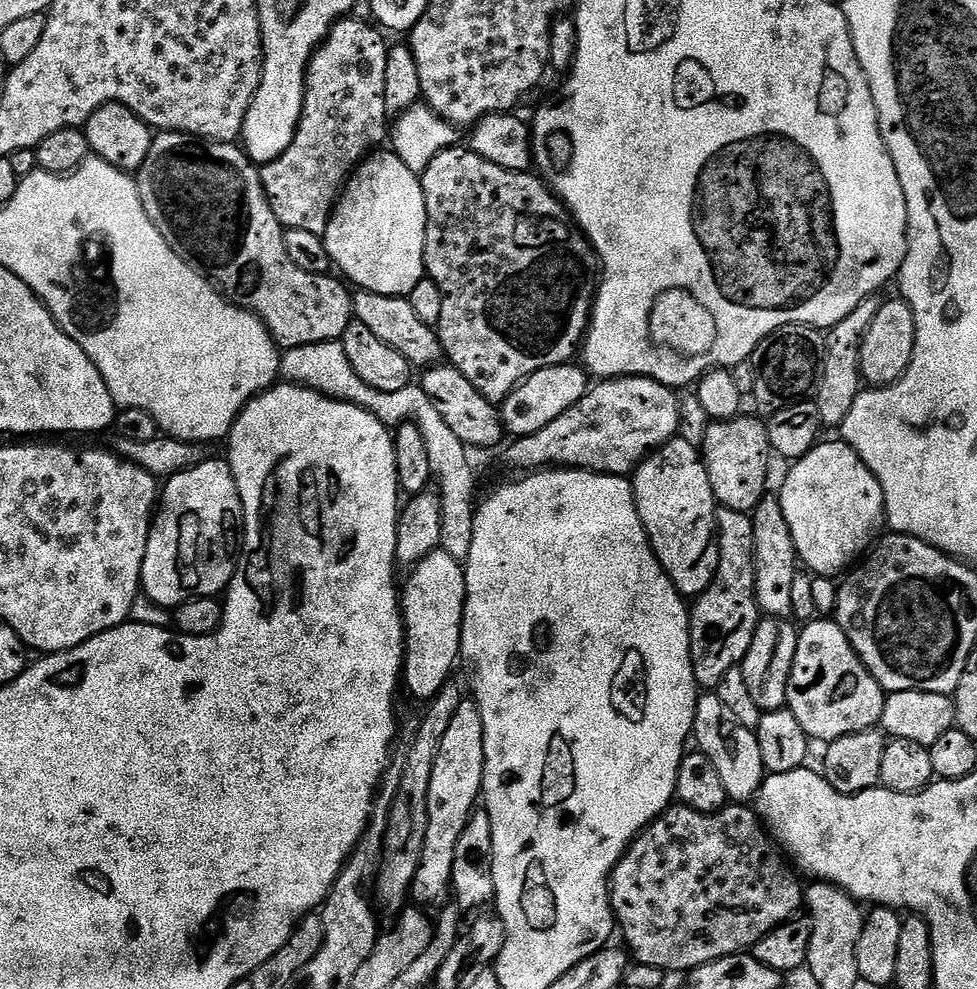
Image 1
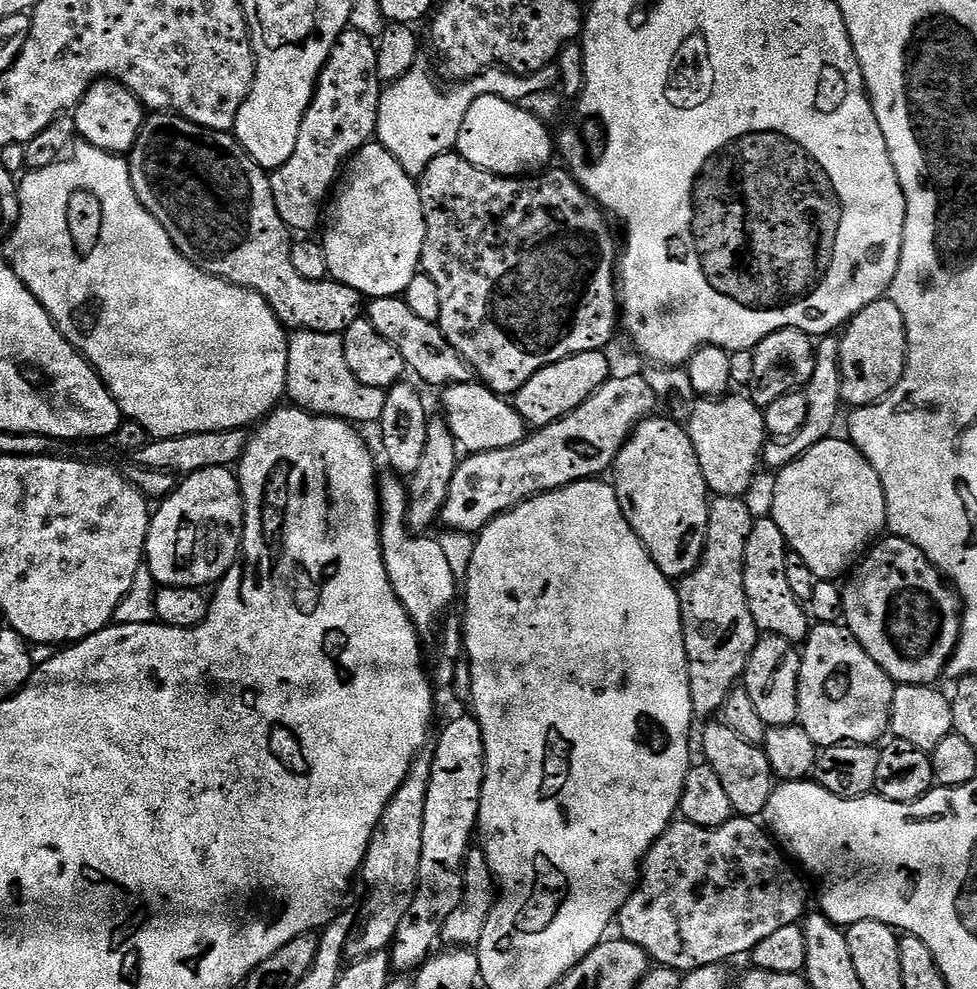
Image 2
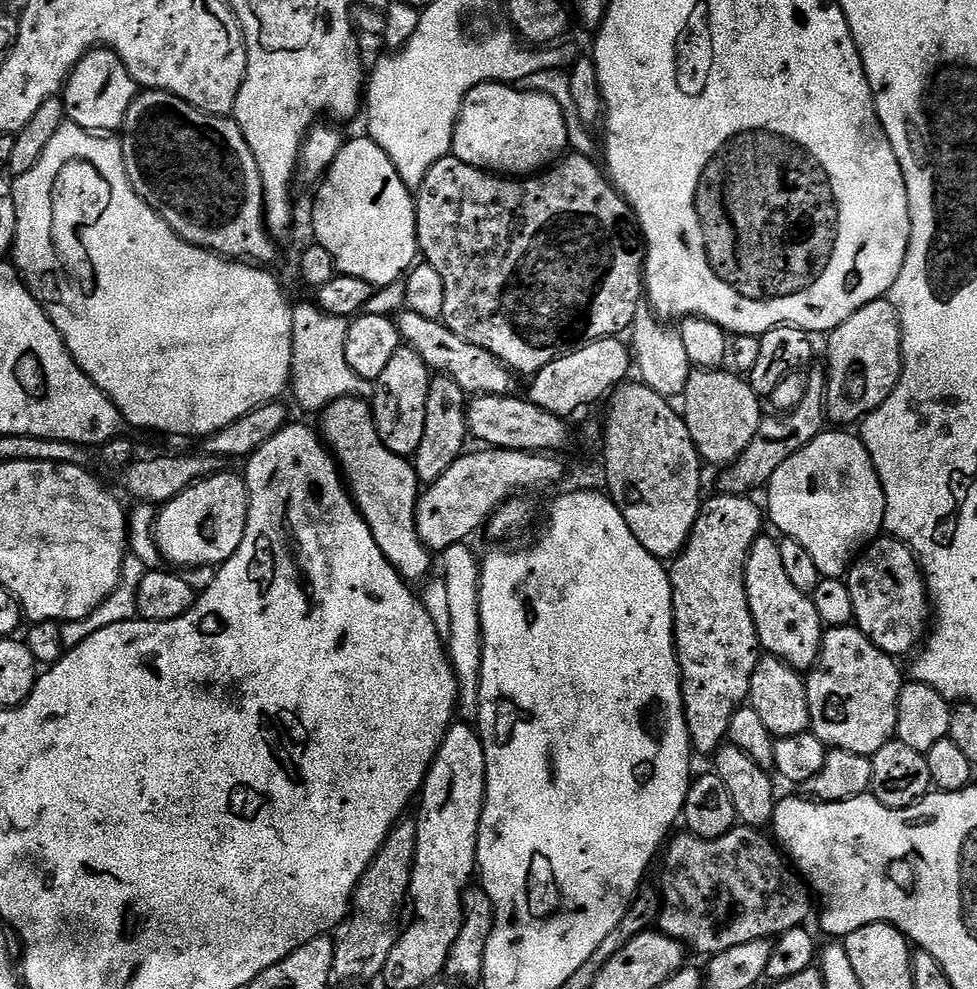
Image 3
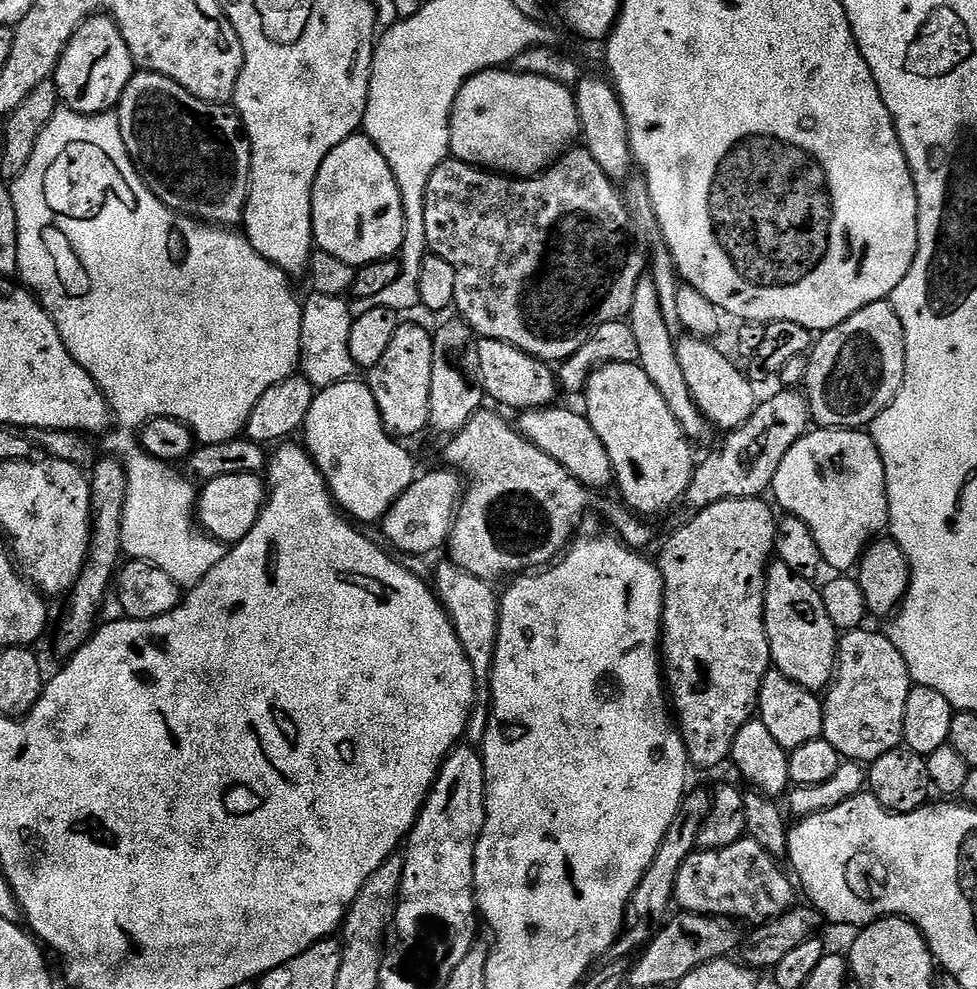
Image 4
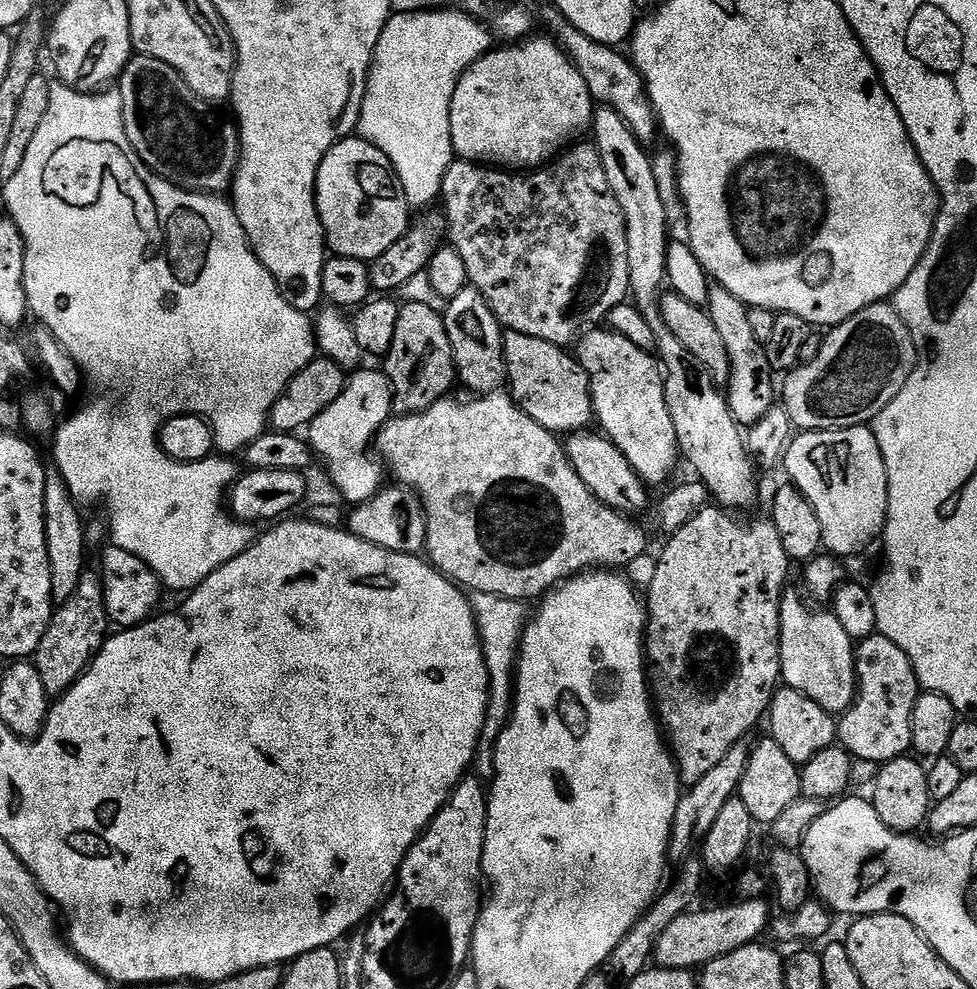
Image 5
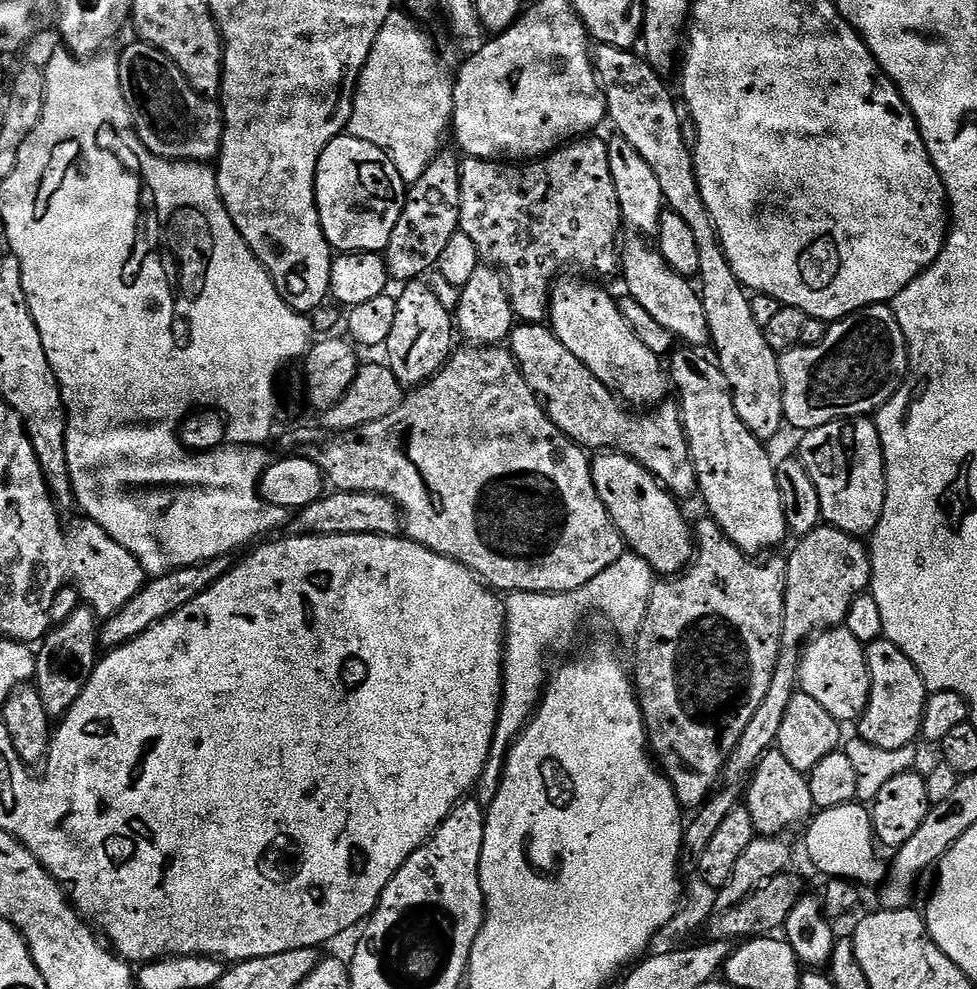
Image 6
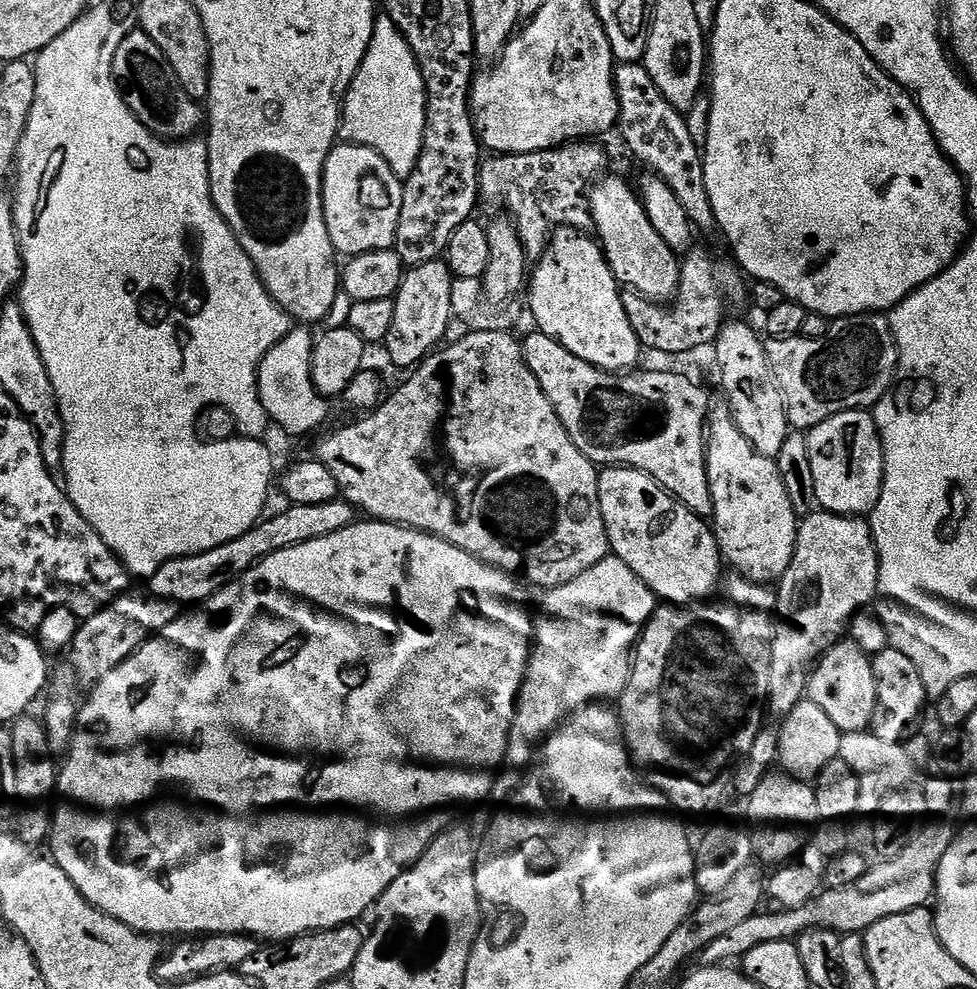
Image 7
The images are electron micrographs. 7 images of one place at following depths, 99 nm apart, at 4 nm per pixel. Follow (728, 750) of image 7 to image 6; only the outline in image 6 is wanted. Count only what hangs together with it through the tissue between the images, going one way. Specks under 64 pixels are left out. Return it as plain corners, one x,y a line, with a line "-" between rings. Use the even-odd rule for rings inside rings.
704,518
700,525
694,528
694,555
690,567
671,577
661,579
653,583
650,606
646,610
646,618
642,622
640,632
634,638
636,644
636,676
634,672
634,687
640,701
644,728
648,732
648,746
655,763
658,765
664,777
672,783
672,789
676,791
676,798
685,809
695,810
705,803
717,791
722,777
725,775
728,759
738,746
738,738
742,738
742,730
754,718
758,706
762,706
762,698
770,690
770,682
774,678
776,663
782,651
780,639
784,629
784,599
786,598
786,574
788,573
788,561
783,555
772,554
767,558
753,558
747,556
730,538
724,536
724,531
716,525
711,518

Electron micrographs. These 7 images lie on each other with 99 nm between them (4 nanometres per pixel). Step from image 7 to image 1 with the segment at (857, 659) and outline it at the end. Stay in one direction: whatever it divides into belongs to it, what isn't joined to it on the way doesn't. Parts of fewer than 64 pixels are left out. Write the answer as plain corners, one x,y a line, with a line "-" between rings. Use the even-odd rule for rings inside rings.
765,495
761,500
759,506
756,507
755,512
751,513
752,525
754,526
754,554
756,555
756,604
759,606
761,613
768,618
788,618
792,616
792,603
794,597
790,595
794,591
794,578
798,571
798,557
796,554
796,547
794,546
794,538
790,534
790,526
786,526
786,514
782,514
782,506
779,499
775,495

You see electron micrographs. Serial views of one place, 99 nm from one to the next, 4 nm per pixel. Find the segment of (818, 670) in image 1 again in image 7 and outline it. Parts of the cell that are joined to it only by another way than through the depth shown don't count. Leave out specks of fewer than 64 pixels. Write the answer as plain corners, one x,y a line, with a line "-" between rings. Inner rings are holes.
889,647
872,657
874,682
878,686
878,702
874,706
871,733
884,742
902,743
921,731
920,719
924,716
924,707
930,704
926,686
914,667
914,662
902,654
902,650

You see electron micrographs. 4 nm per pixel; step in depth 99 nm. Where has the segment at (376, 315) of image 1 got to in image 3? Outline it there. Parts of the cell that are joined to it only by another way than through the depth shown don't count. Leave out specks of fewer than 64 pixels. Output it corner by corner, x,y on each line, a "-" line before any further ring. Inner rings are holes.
405,310
399,313
398,323
400,325
401,341
407,347
413,348
422,358
422,362
426,362
426,366
433,373
454,378
454,382
458,382
458,386
462,386
464,393
506,396
515,389
512,387
515,386
517,377
511,368
506,367
498,358
494,358
494,354
490,354
490,350
482,350
482,346
474,346
474,342
466,342
466,338
458,338
458,334
450,331
440,320
422,318
422,314
414,314

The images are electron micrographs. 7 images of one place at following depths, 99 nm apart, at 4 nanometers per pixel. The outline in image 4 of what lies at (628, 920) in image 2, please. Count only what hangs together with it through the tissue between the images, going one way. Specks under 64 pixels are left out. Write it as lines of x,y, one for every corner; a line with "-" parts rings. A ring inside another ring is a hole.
751,838
718,850
694,851
682,862
676,875
675,903
681,904
684,907
681,909
688,914
727,916
737,922
745,920
748,926
766,924
786,914
797,903
797,889
789,873
780,869
780,864
777,857

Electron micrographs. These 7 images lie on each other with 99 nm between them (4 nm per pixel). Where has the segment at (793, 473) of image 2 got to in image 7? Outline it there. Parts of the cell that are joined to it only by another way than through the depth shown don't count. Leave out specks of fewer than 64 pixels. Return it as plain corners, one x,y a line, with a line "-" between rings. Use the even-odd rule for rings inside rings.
871,411
843,412
807,433
816,503
839,516
867,517
878,506
884,485
884,442

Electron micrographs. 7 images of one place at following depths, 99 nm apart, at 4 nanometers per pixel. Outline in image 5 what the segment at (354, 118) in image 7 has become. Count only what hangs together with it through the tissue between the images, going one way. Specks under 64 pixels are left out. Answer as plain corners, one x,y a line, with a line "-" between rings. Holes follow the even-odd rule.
440,8
437,12
395,13
386,22
382,38
378,38
372,69
368,71
358,136
386,154
400,181
400,190
408,199
409,209
424,208
432,198
439,197
446,170
452,165
454,141
448,119
450,106
456,99
456,87
464,77
464,71
494,48
493,33
487,23
482,23
463,10
451,12
448,8

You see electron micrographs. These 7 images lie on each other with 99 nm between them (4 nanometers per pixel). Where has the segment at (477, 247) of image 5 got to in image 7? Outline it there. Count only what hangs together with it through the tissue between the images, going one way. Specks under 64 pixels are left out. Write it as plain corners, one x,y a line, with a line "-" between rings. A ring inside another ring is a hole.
564,142
558,148
520,150
515,154
496,154
493,160
485,159
480,165
480,195
486,201
501,200
508,207
507,215
516,225
524,253
529,261
539,260
548,248
553,231
561,226
588,230
592,225
590,210
590,185
605,171
604,152
596,144

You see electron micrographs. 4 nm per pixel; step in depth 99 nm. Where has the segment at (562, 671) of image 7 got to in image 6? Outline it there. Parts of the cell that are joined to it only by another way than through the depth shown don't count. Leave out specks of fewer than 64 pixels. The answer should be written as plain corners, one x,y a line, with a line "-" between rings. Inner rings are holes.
625,551
614,566
606,566
598,578
590,578
586,586
582,586
573,592
510,592
503,597
502,603
506,613
506,627
504,629
504,689
500,695
500,713
494,730
494,742
488,755
488,761
484,767
484,773
480,775
480,783
474,789
475,799
487,806
496,801
500,779
504,773
504,763
508,757
508,750
512,743
520,737
524,727
532,718
533,712
540,707
540,701
544,695
544,689
550,679
549,669
544,669
544,656
551,652
564,652
576,640
576,631
584,620
587,612
601,612
612,623
612,628
620,636
635,638
640,632
642,622
646,618
646,610
650,606
654,573
652,567
635,552

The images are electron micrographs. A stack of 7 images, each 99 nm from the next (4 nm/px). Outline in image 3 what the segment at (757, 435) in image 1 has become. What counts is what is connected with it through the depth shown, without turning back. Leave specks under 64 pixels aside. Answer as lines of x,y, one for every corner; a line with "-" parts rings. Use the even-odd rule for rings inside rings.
696,368
686,382
682,397
682,415
690,430
690,438
705,465
727,466
750,446
762,419
761,397
743,375
720,368

